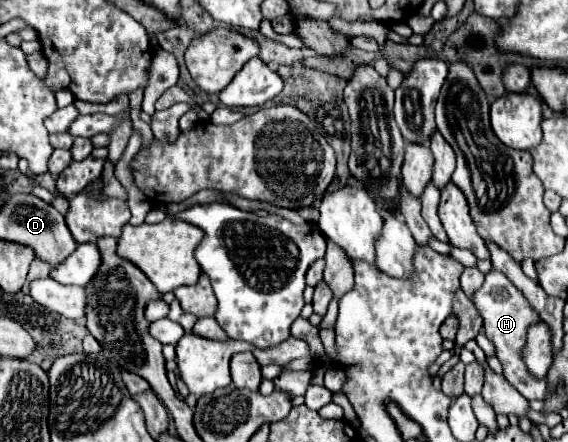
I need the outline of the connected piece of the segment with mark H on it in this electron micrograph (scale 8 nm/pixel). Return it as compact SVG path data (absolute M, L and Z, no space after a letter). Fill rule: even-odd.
M495 269L485 275L485 283L475 293L473 303L479 309L479 313L483 315L483 331L487 335L487 339L495 345L495 355L503 365L503 377L529 401L547 399L547 395L549 395L547 377L537 379L535 375L529 373L527 365L523 363L527 331L531 325L537 325L541 321L539 313L529 305L529 301L523 297L523 293L519 293L519 289L515 289L515 285L511 285L511 281L507 281L507 277L503 277L503 273L499 273Z

